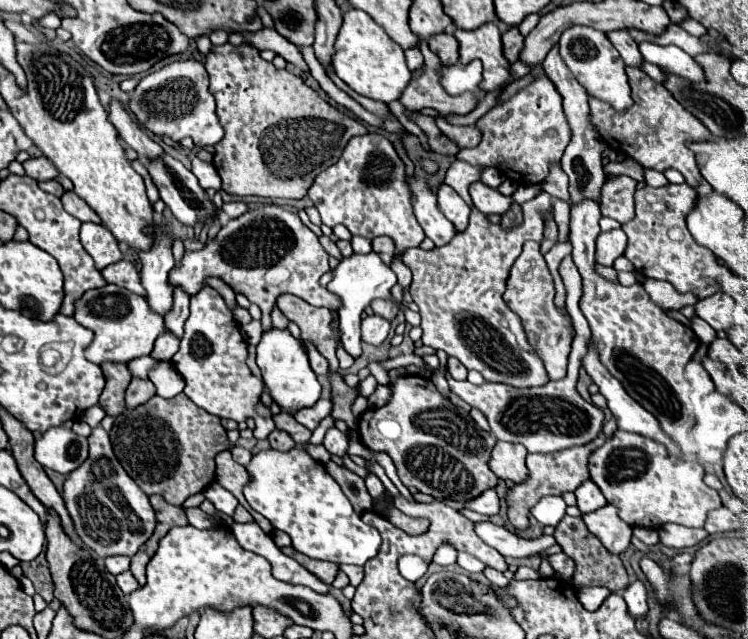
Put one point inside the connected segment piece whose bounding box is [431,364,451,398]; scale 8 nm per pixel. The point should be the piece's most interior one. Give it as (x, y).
(437, 378)

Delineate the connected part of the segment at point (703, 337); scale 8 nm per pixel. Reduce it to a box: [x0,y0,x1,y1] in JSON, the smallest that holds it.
[691,318,715,344]

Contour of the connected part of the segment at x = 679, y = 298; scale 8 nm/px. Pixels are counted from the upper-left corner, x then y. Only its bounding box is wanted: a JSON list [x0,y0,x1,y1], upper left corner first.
[645,280,699,310]

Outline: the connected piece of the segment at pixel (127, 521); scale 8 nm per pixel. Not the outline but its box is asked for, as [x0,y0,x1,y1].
[63,426,157,558]

